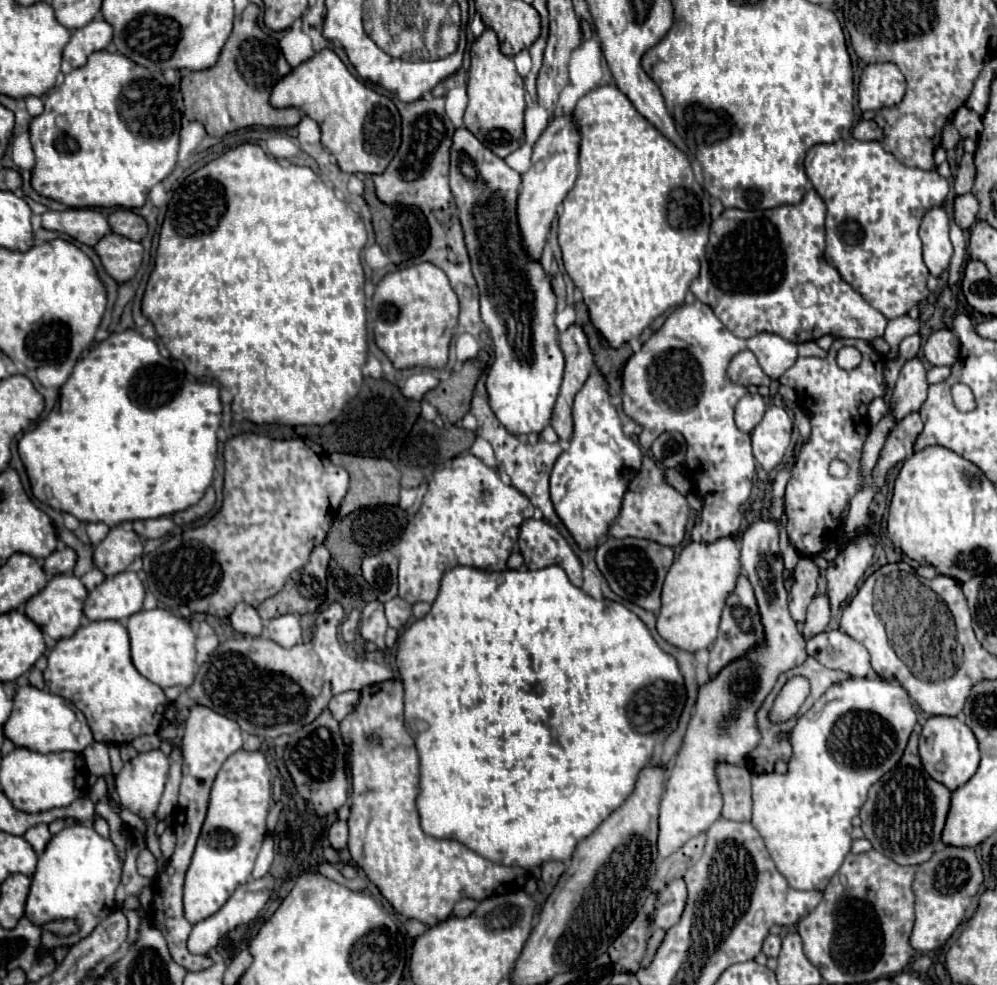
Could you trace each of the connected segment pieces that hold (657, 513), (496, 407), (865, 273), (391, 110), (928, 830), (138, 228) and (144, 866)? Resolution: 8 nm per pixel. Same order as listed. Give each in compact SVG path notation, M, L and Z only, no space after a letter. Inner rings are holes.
M643 454L641 470L635 474L635 478L629 482L627 492L623 496L621 512L609 526L609 536L625 538L651 538L663 546L677 546L685 538L689 522L689 504L683 494L679 494L671 484L665 480L665 470L655 464L655 460L649 454Z
M459 128L453 136L451 146L451 172L449 172L451 192L459 208L459 218L465 234L465 246L471 258L471 270L479 286L481 300L481 320L487 326L491 340L495 344L495 360L487 374L489 404L499 418L499 422L513 434L541 432L551 420L553 404L559 394L563 378L563 352L559 348L559 330L555 328L555 292L541 266L541 262L529 258L523 248L521 230L517 224L517 190L521 184L521 174L505 164L503 158L495 156L487 146L483 146L467 128Z
M853 136L833 144L817 144L815 148L809 148L805 172L817 194L827 204L825 258L839 270L841 278L887 320L907 314L913 306L927 298L929 270L921 258L921 240L917 232L925 212L935 206L943 206L949 194L949 182L935 170L927 172L921 168L903 166L899 160L895 160L895 156L883 150L881 142L861 142Z
M329 48L317 52L311 60L279 80L273 88L271 104L275 108L297 106L311 116L321 126L321 144L337 158L343 172L381 174L399 150L401 118L397 106L387 96L359 82Z
M913 732L907 750L899 764L887 772L877 784L869 788L865 806L861 808L861 828L873 848L897 864L915 866L931 858L937 842L941 840L941 830L949 812L951 792L933 780L921 764L917 752L919 734Z
M115 210L109 214L109 224L111 224L111 230L129 238L129 240L143 240L147 236L147 222L143 216L135 214L133 210Z
M141 850L137 858L138 873L146 878L153 878L157 873L157 860L149 850Z

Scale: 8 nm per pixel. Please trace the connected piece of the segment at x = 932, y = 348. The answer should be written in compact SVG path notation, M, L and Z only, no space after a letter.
M951 330L933 332L923 344L923 358L933 366L951 366L959 356L959 342Z

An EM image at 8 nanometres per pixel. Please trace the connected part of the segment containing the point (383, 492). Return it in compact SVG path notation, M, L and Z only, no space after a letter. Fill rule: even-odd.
M333 454L335 462L343 466L351 476L351 488L339 506L339 516L347 516L349 512L357 510L359 506L377 506L377 504L397 504L399 502L399 470L393 462L385 458L359 458L349 454Z

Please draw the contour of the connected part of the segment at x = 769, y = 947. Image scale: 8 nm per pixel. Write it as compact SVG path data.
M767 936L763 942L763 954L767 958L777 958L781 950L781 936Z

